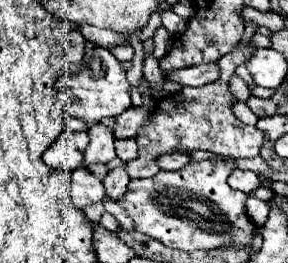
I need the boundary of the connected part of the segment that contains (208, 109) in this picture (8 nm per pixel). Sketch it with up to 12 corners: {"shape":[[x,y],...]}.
{"shape":[[254,47],[218,61],[214,85],[160,99],[138,131],[132,179],[164,153],[256,157],[264,135],[238,121],[228,81]]}

